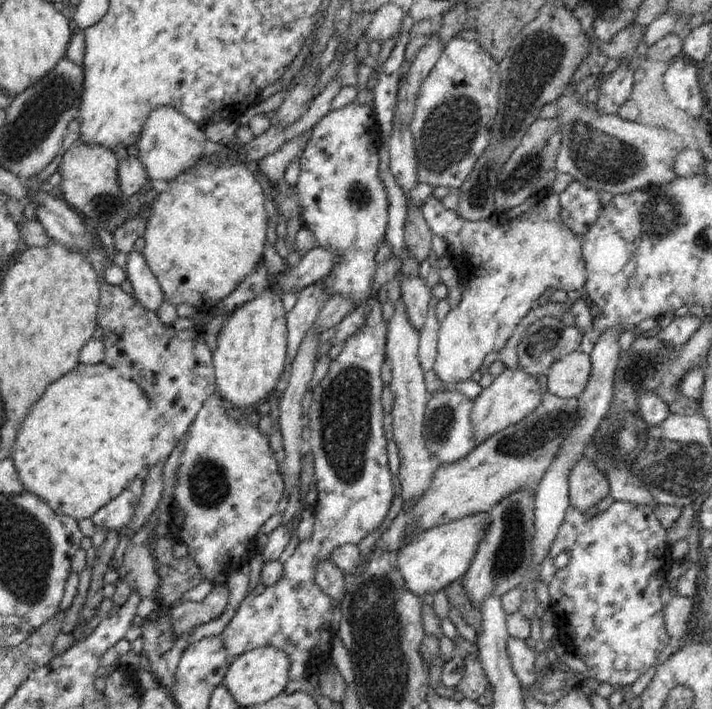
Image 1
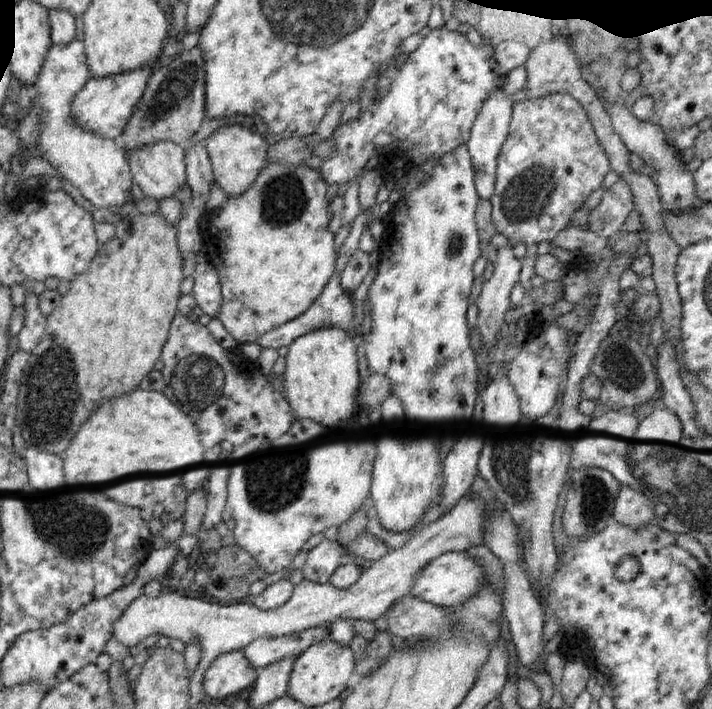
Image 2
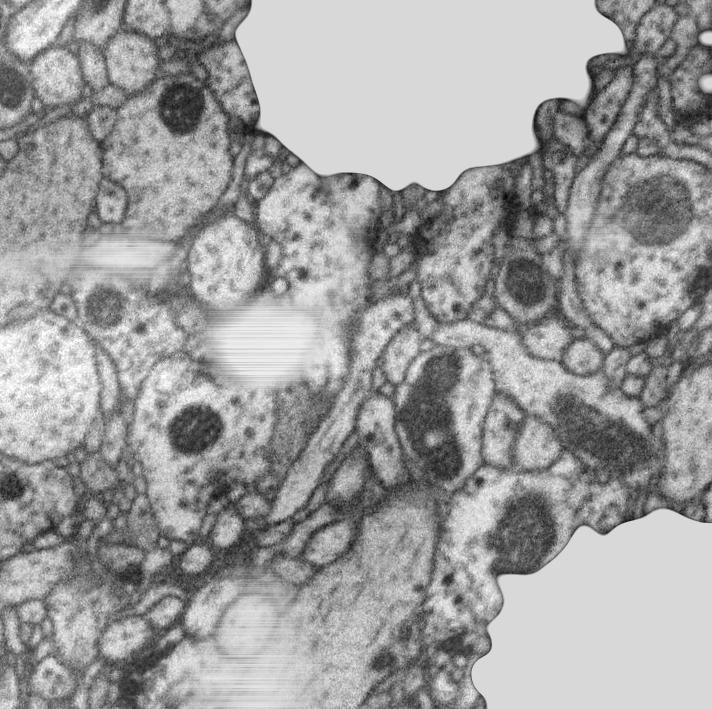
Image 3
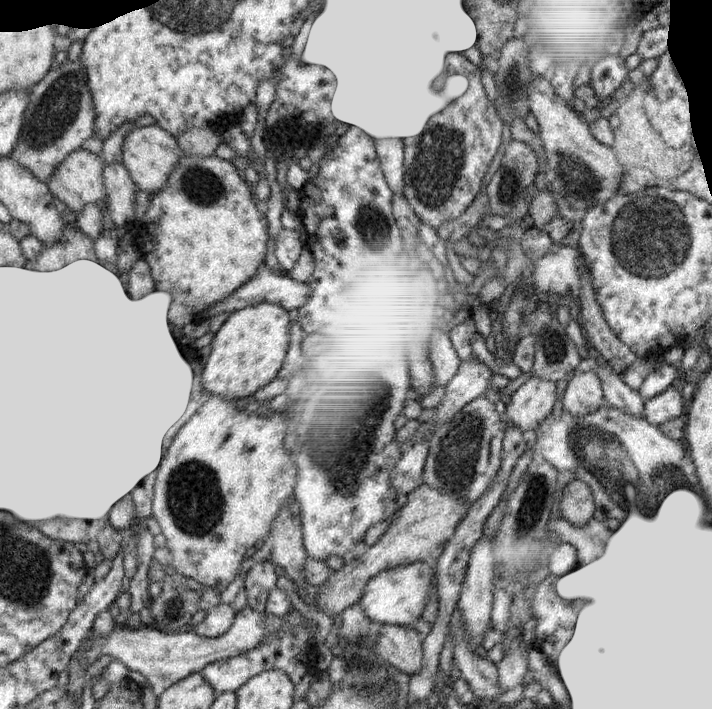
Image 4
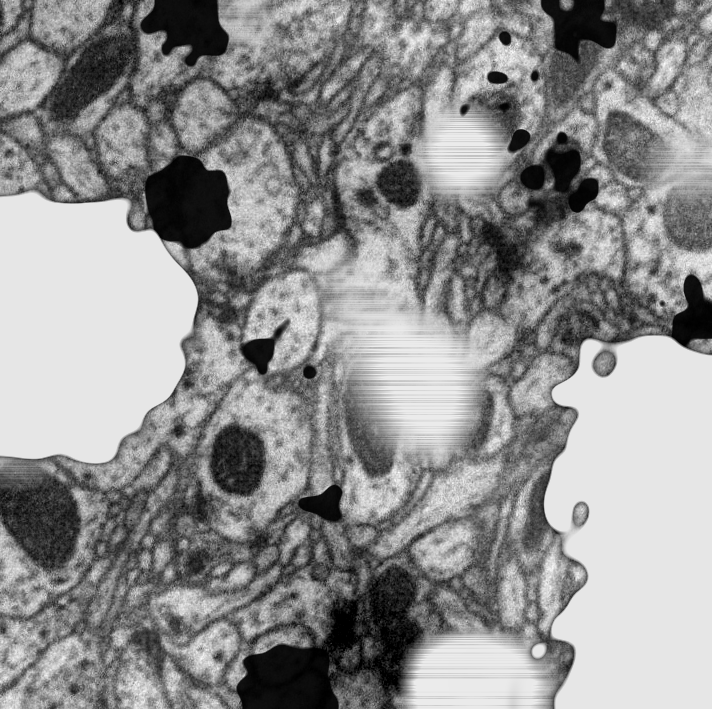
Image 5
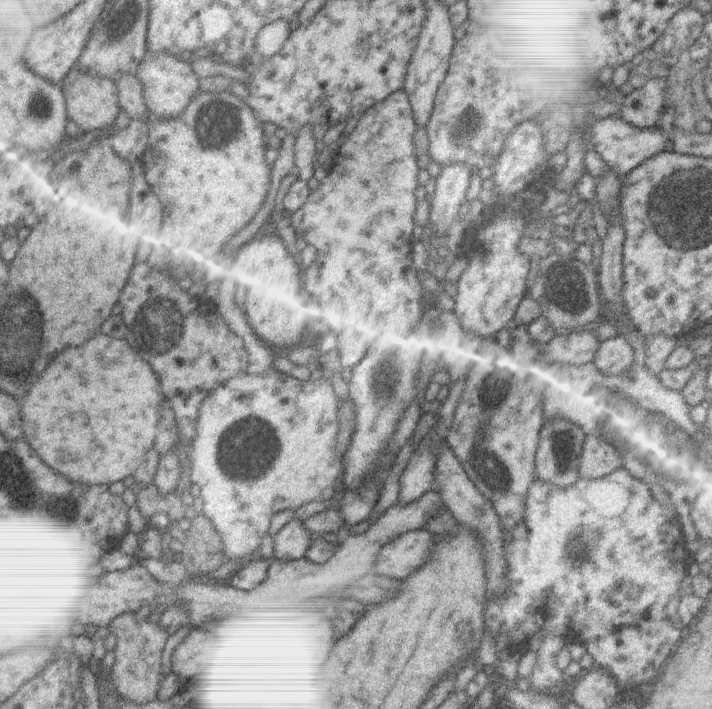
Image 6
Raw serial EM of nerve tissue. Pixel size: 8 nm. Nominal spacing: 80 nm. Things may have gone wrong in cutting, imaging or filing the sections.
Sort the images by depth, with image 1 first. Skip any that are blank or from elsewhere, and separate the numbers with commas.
1, 5, 4, 2, 6, 3

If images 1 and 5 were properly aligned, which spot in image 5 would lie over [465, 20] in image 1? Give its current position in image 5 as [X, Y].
[511, 11]

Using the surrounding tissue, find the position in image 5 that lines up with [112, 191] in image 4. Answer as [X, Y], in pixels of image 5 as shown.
[147, 139]

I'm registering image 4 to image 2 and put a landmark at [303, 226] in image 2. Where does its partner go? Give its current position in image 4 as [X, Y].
[221, 203]

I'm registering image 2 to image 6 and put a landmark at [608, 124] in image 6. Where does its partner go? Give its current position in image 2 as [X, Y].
[668, 201]

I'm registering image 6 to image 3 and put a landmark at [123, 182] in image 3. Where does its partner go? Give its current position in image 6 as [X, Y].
[156, 193]

